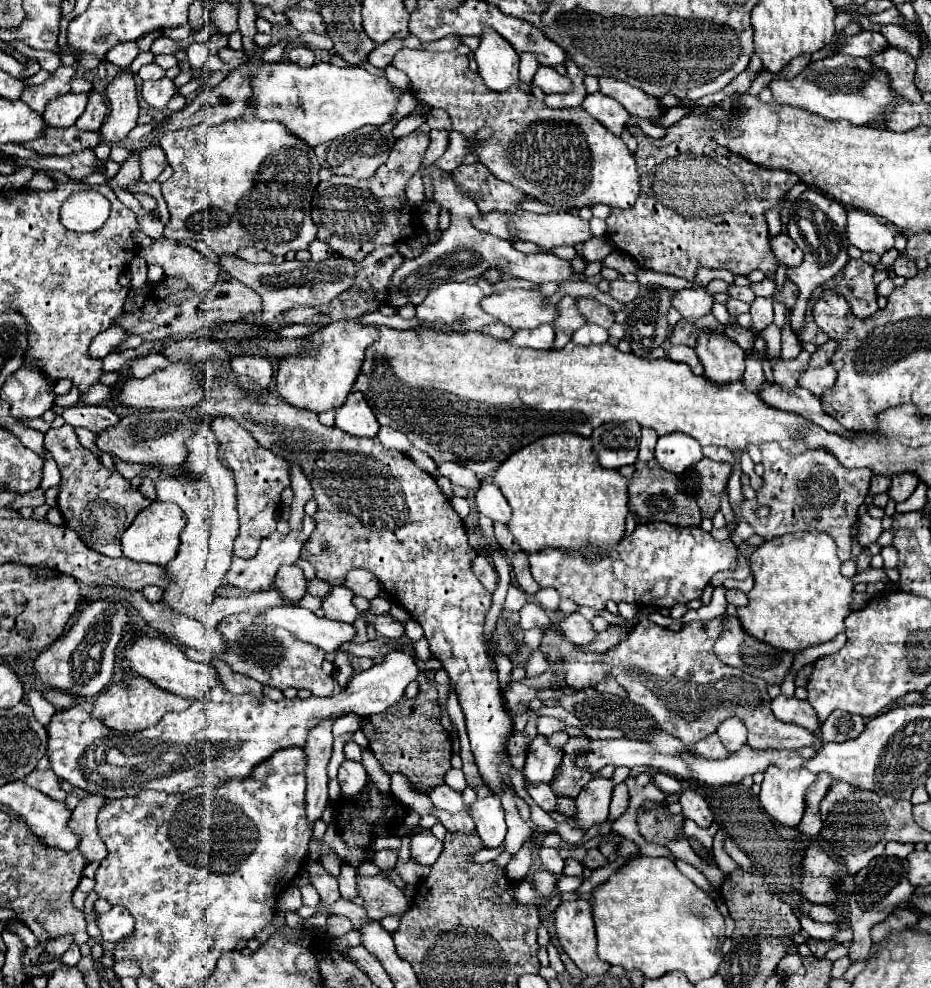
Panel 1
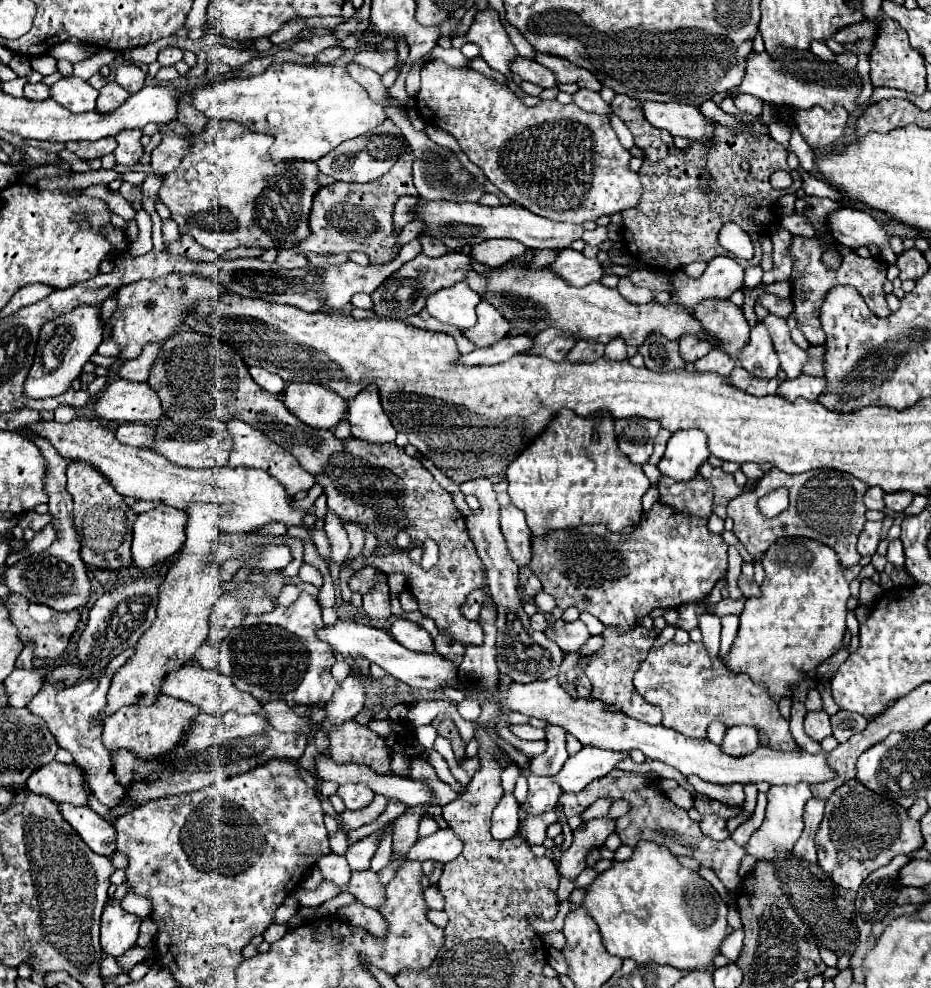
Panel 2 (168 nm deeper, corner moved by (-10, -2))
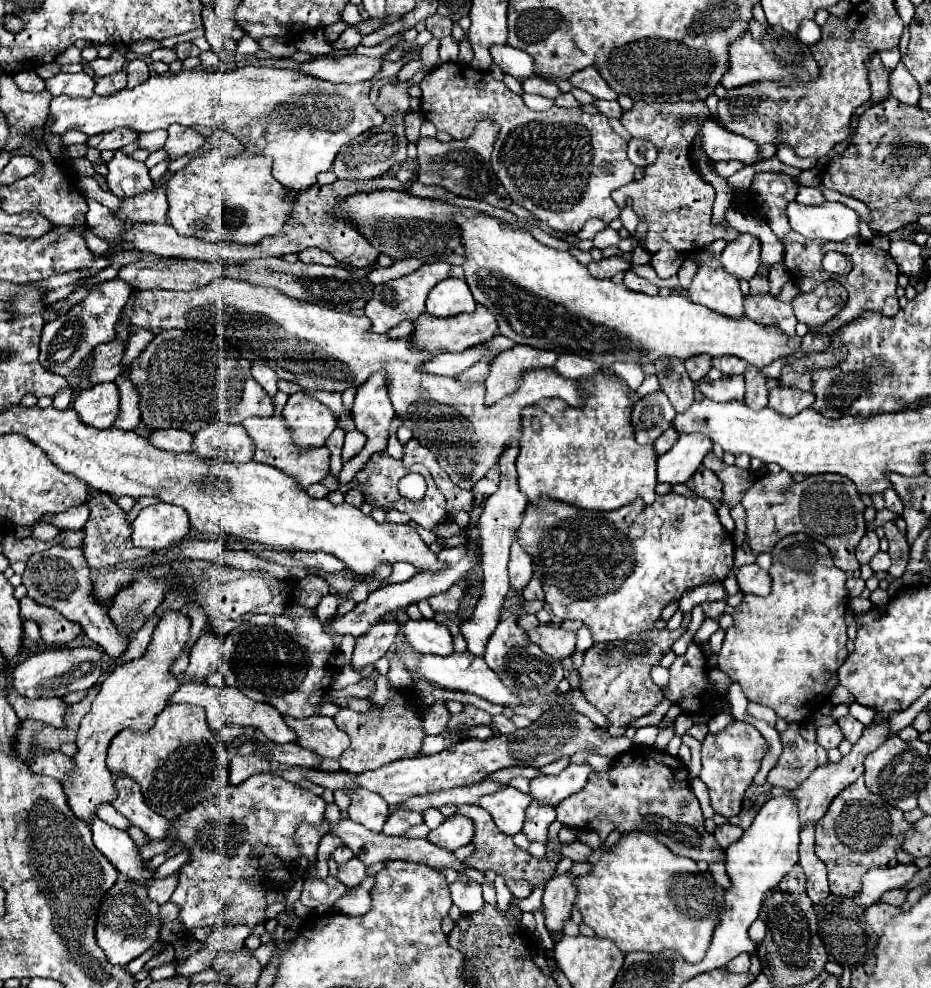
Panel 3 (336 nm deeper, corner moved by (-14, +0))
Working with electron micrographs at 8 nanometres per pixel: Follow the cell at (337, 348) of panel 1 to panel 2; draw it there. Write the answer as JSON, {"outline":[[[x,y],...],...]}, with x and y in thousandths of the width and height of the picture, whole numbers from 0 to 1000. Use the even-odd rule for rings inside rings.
{"outline":[[[313,387],[304,399],[306,411],[334,433],[358,433],[373,417],[375,407],[340,387]]]}

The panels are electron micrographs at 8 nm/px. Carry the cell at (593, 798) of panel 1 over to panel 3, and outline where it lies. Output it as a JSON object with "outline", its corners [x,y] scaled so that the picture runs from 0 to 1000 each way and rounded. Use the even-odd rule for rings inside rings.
{"outline":[[[603,885],[588,893],[583,903],[583,919],[585,919],[585,937],[592,945],[605,943],[607,933],[613,929],[618,905],[620,901],[615,897],[613,885]]]}

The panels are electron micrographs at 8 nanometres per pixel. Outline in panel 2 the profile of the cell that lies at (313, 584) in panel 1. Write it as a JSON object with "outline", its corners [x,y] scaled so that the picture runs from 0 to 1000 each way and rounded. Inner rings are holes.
{"outline":[[[351,514],[350,524],[348,525],[347,535],[351,538],[351,544],[356,551],[356,567],[358,569],[353,579],[358,585],[360,595],[364,597],[364,581],[366,570],[372,566],[377,551],[367,529],[359,518]]]}

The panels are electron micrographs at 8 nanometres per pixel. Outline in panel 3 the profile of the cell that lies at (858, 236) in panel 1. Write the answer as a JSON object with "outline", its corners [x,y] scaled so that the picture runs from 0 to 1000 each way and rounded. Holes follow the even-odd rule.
{"outline":[[[850,204],[845,209],[850,233],[869,243],[905,245],[923,237],[923,219],[918,213],[899,204],[884,204],[880,209],[863,209]]]}

